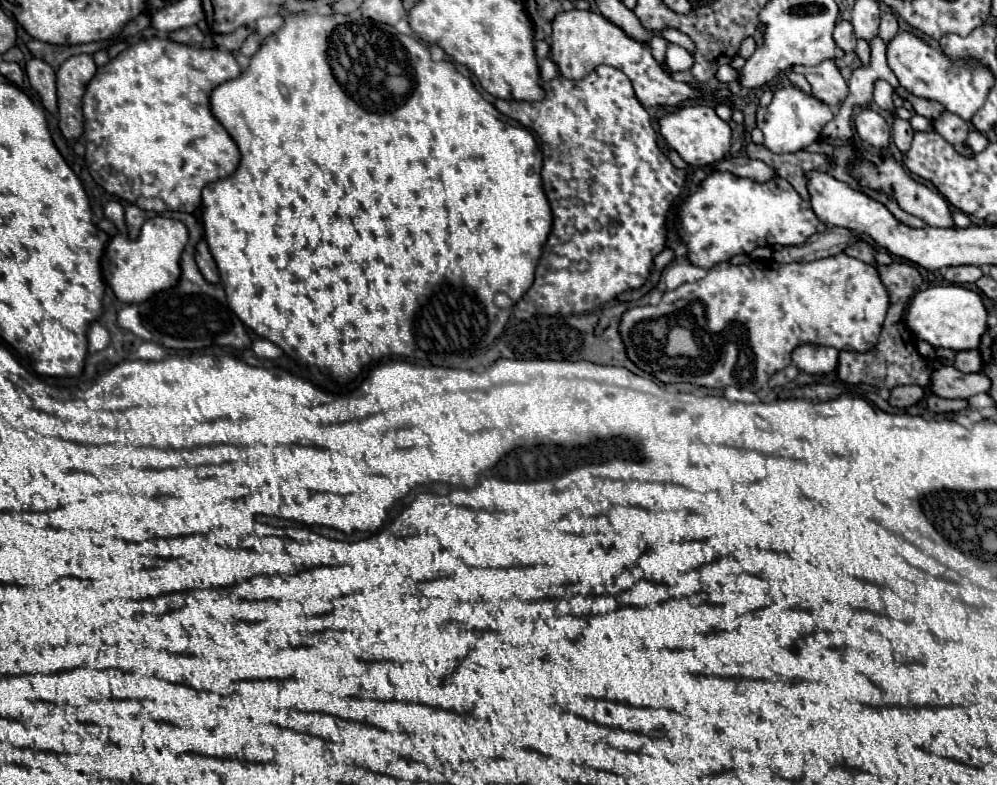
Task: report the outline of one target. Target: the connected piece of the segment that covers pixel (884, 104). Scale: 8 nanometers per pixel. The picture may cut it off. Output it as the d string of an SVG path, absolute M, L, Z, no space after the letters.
M877 80L875 90L873 90L873 100L875 100L875 104L877 104L879 108L883 108L883 110L889 110L889 112L895 110L893 88L891 88L891 84L885 84L885 80Z

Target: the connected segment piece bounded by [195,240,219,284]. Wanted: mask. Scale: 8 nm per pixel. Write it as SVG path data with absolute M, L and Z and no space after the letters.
M201 240L197 244L197 252L195 252L195 260L197 260L197 266L201 270L201 274L205 276L207 282L211 284L217 284L219 282L219 272L217 272L217 264L209 252L209 246L205 240Z

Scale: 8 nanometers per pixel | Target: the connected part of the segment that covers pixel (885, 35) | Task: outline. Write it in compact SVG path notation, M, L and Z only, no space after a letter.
M883 14L881 16L881 28L879 28L879 36L881 40L885 40L885 44L889 44L889 40L893 40L893 36L897 36L899 32L899 24L897 24L897 18L895 14Z

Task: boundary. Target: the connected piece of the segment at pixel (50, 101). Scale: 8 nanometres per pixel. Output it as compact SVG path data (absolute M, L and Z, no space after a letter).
M31 58L25 66L25 72L27 72L27 78L31 82L31 86L39 92L41 96L41 102L43 106L49 110L49 112L57 112L57 78L55 78L55 70L39 60L39 58Z

